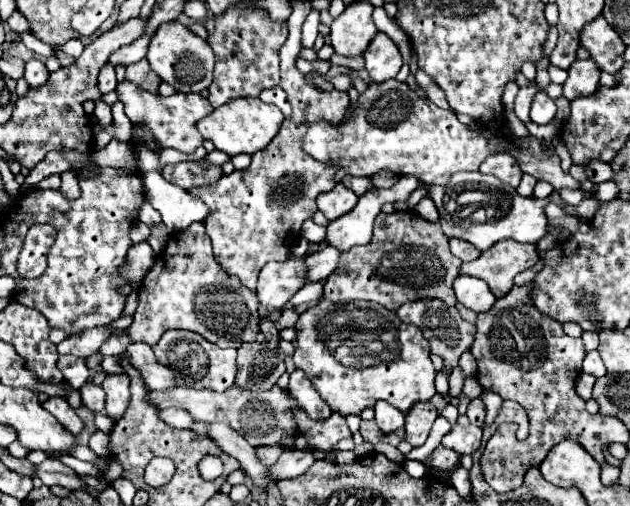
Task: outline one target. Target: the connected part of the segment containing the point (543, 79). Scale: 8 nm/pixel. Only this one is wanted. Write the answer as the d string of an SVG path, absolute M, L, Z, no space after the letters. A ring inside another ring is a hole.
M541 60L539 62L539 66L537 66L537 76L535 76L535 84L537 84L537 88L539 88L539 92L545 92L547 90L547 86L551 84L551 80L549 80L549 74L547 74L547 60Z

